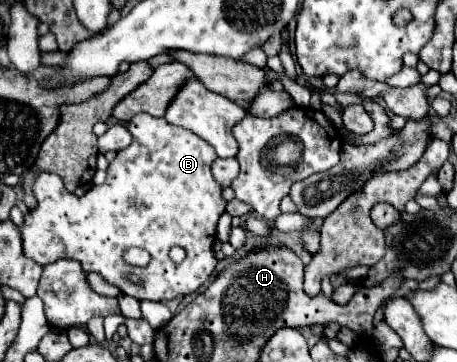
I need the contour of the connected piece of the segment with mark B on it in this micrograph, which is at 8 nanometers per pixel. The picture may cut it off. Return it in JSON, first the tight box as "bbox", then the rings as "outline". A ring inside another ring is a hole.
{"bbox":[21,114,227,302],"outline":[[[137,114],[137,116],[133,116],[133,118],[129,120],[127,130],[133,134],[131,146],[127,146],[127,148],[123,148],[121,152],[117,152],[117,158],[115,158],[115,160],[109,164],[109,168],[107,168],[107,180],[105,180],[101,186],[91,186],[91,190],[89,190],[85,196],[77,198],[75,194],[67,192],[65,186],[63,186],[63,182],[61,182],[61,178],[59,178],[57,174],[47,174],[47,172],[45,172],[45,174],[39,174],[39,176],[37,176],[37,182],[35,182],[33,188],[35,188],[35,198],[37,198],[39,204],[37,204],[35,210],[31,210],[31,212],[25,216],[25,224],[21,226],[21,238],[23,238],[25,256],[33,258],[33,260],[35,260],[37,264],[41,264],[41,266],[45,266],[45,264],[49,264],[49,262],[55,262],[55,260],[59,260],[59,258],[79,260],[85,272],[99,272],[107,282],[119,286],[123,294],[133,296],[133,298],[137,298],[137,300],[153,300],[153,302],[159,302],[159,300],[171,300],[171,298],[177,298],[177,296],[193,294],[193,292],[197,292],[197,290],[207,282],[207,278],[211,276],[211,272],[215,270],[215,264],[217,264],[211,246],[215,244],[217,220],[219,220],[219,216],[225,212],[225,204],[227,204],[227,202],[221,198],[221,186],[219,186],[219,184],[215,182],[215,178],[211,176],[211,162],[217,158],[217,154],[215,154],[213,146],[211,146],[209,142],[203,142],[203,138],[199,138],[195,132],[189,132],[189,130],[179,128],[179,126],[171,126],[165,118],[153,118],[153,116],[149,116],[149,114]],[[131,246],[145,248],[145,250],[151,254],[151,262],[149,262],[145,268],[135,268],[135,266],[129,266],[129,264],[123,262],[121,254],[123,254],[125,248],[131,248]],[[173,246],[181,246],[181,248],[187,252],[187,256],[185,256],[185,260],[183,260],[181,264],[173,264],[171,258],[169,258],[169,250],[171,250]],[[129,274],[141,276],[145,284],[143,284],[143,286],[133,284],[131,280],[127,280]]]}

